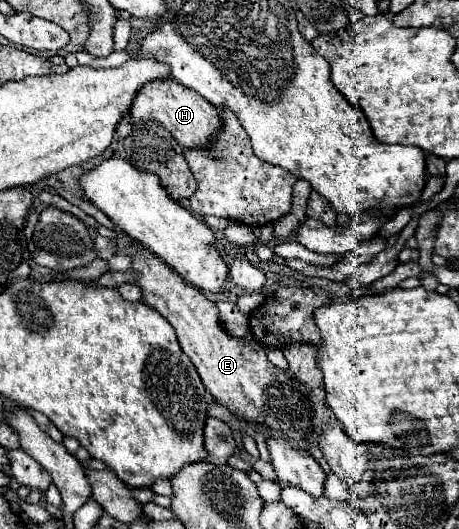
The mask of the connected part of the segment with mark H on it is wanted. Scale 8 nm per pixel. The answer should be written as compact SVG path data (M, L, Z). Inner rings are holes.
M173 79L147 83L137 93L129 121L131 121L131 125L139 123L139 121L143 121L143 123L155 121L155 123L163 125L181 147L189 147L189 149L205 149L215 139L217 131L221 129L221 117L219 117L217 107L213 107L201 95L197 95L195 91L183 87L181 83L177 83Z

